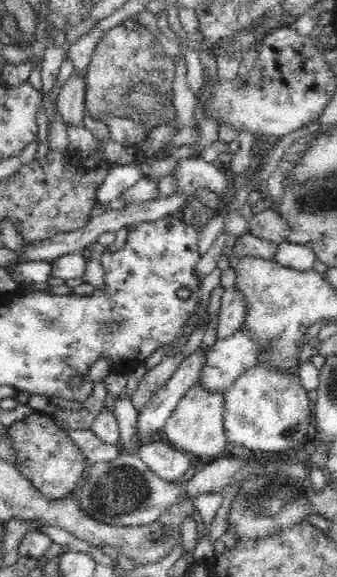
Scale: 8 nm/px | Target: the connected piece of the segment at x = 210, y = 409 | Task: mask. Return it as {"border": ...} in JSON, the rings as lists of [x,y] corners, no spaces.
{"border":[[[201,383],[194,384],[182,396],[179,404],[167,419],[160,436],[172,447],[197,456],[217,456],[224,452],[226,444],[223,412],[225,412],[225,391],[211,392]]]}

